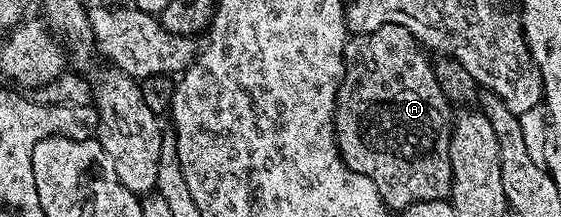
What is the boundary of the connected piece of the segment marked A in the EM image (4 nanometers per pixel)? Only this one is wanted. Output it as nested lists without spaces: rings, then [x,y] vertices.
[[[387,23],[384,26],[371,31],[368,34],[357,34],[348,37],[342,51],[343,70],[337,82],[337,93],[335,95],[335,105],[333,107],[333,142],[337,147],[337,153],[343,159],[349,170],[357,172],[361,176],[369,176],[373,184],[379,190],[380,195],[399,194],[407,186],[408,199],[422,200],[425,198],[446,199],[451,192],[451,165],[449,164],[448,144],[450,142],[450,127],[448,111],[443,111],[444,99],[439,91],[438,80],[435,78],[435,68],[432,63],[417,50],[416,41],[412,34],[403,26],[395,23]]]

